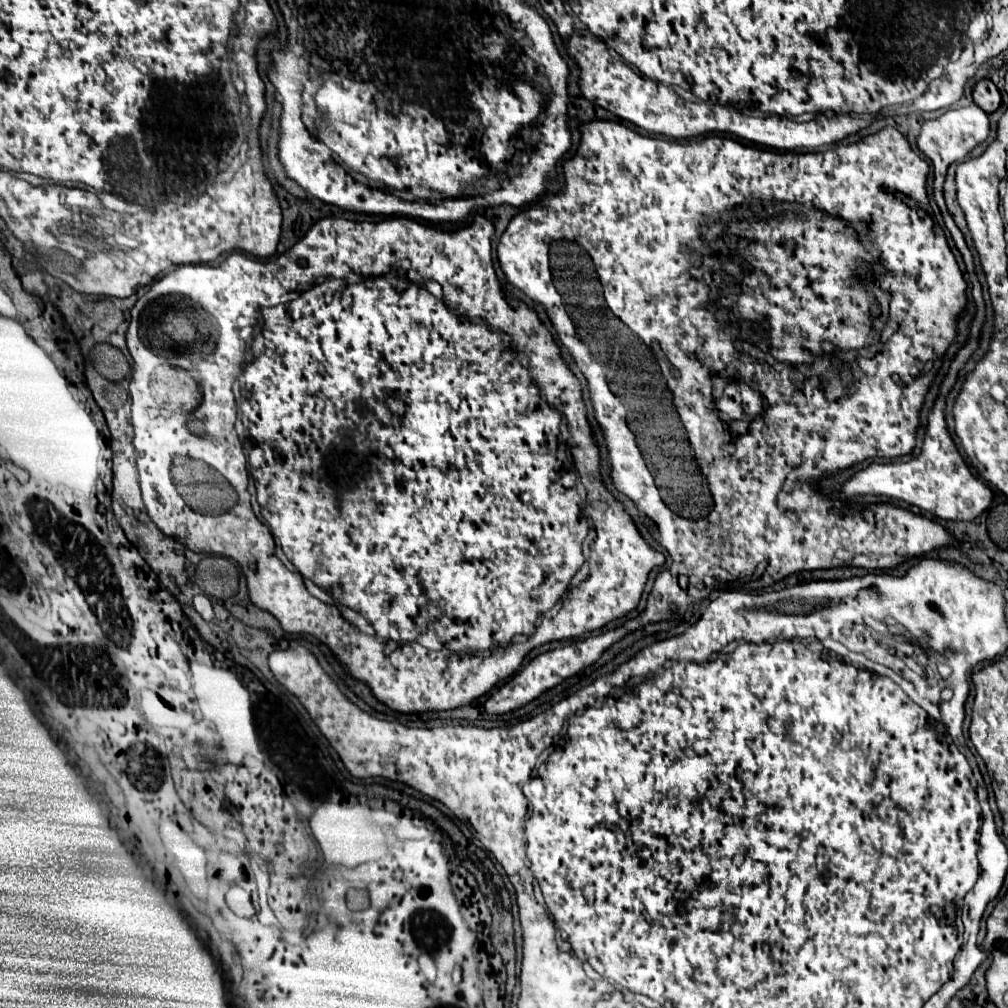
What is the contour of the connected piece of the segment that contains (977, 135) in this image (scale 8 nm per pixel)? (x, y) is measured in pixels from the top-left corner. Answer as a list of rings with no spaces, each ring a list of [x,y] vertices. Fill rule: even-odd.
[[[969,104],[965,108],[947,110],[943,116],[925,122],[917,138],[917,146],[925,156],[929,156],[931,162],[957,162],[963,160],[987,136],[989,136],[989,116],[977,104]]]

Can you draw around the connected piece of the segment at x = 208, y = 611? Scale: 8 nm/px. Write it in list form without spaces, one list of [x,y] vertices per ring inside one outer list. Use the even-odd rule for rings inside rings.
[[[195,596],[193,598],[193,608],[207,620],[207,622],[211,622],[213,620],[213,606],[211,606],[211,600],[207,598],[207,596]]]

